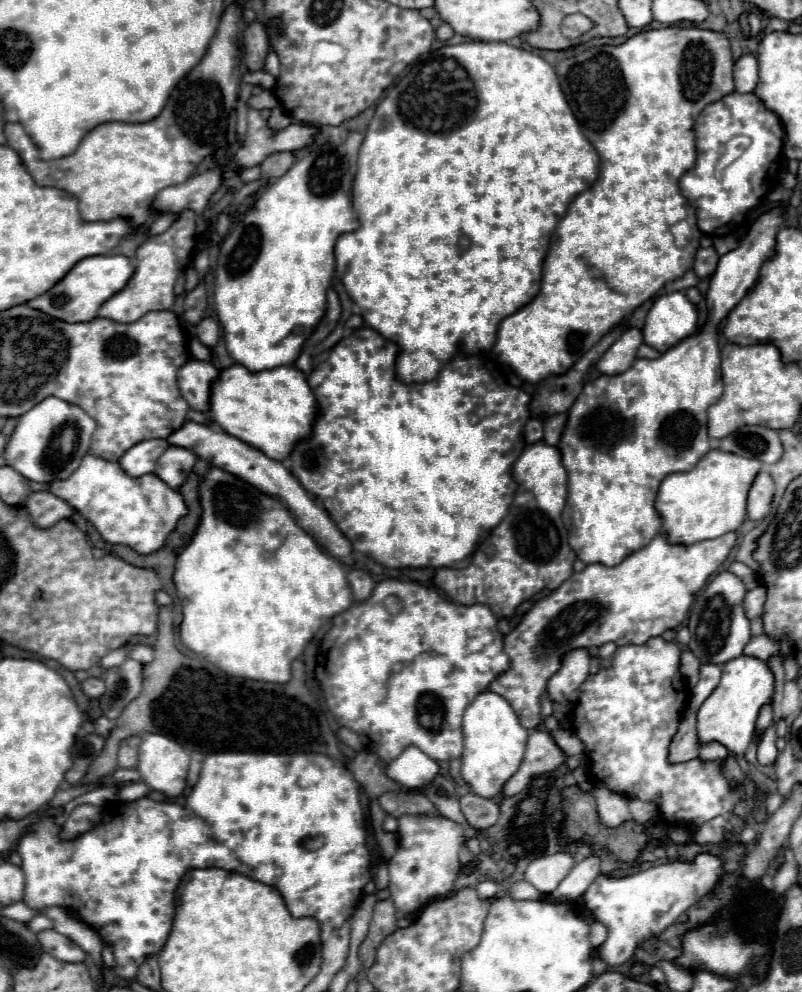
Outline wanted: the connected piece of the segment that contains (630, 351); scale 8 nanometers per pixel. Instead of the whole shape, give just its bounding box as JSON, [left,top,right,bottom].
[598,328,642,374]

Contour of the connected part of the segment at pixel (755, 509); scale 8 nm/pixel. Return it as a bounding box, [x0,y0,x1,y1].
[748,472,774,522]

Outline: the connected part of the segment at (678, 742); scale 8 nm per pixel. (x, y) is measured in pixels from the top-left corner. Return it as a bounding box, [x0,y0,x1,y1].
[670,712,700,762]

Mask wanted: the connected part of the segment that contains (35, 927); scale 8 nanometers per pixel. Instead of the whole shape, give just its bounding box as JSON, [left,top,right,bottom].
[28,914,52,933]

